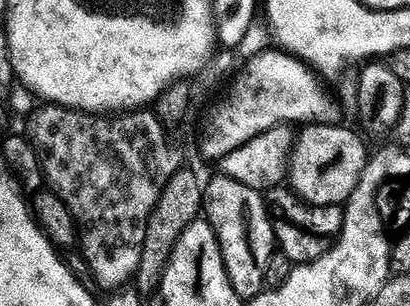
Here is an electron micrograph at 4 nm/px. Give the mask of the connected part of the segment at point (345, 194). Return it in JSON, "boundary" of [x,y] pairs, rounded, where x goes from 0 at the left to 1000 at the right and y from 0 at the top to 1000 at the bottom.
{"boundary":[[[756,405],[727,444],[707,503],[705,598],[734,654],[763,673],[834,673],[883,582],[900,516],[883,454],[839,408]]]}

